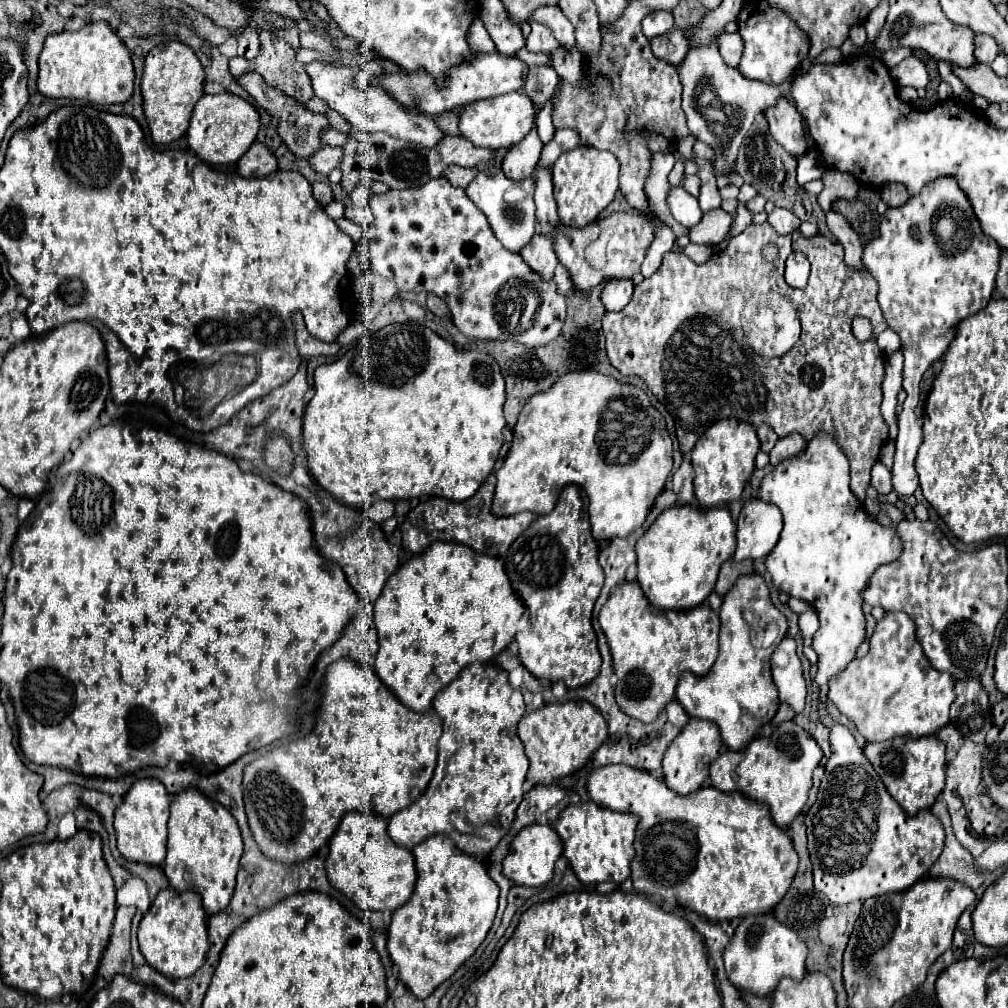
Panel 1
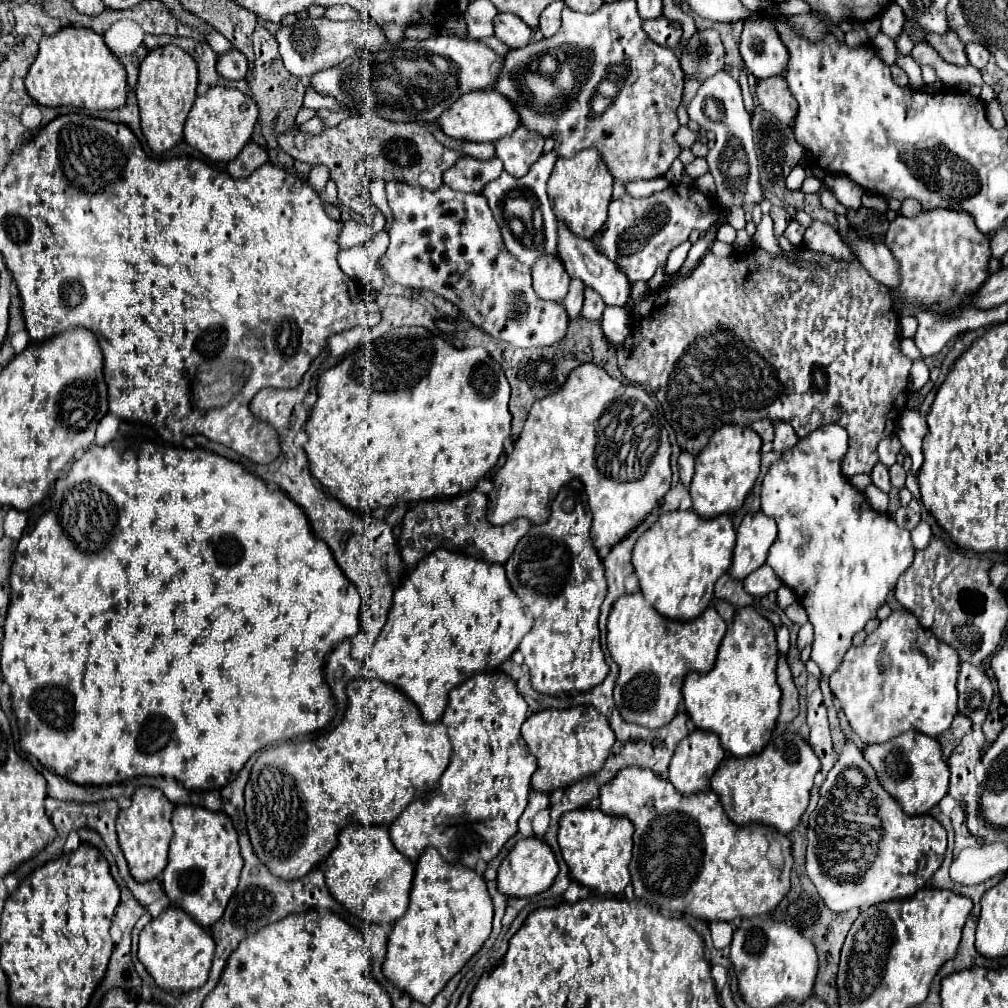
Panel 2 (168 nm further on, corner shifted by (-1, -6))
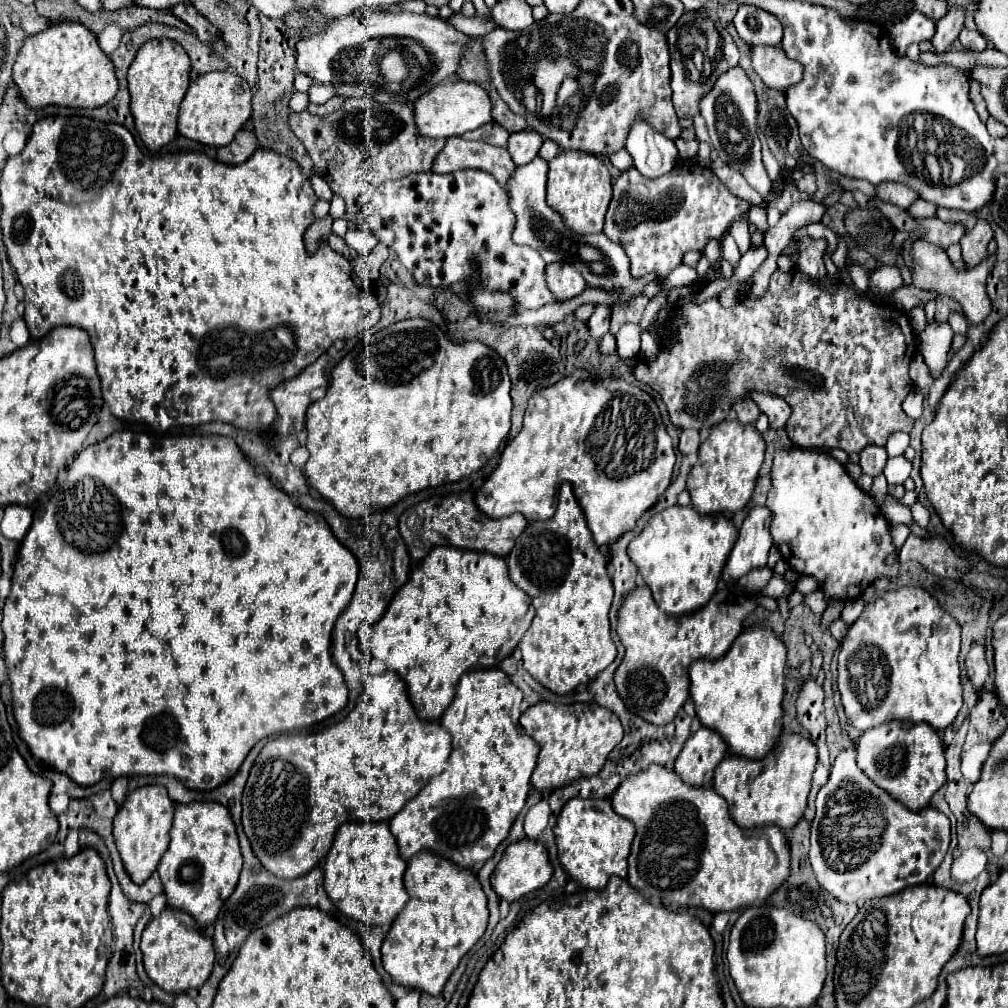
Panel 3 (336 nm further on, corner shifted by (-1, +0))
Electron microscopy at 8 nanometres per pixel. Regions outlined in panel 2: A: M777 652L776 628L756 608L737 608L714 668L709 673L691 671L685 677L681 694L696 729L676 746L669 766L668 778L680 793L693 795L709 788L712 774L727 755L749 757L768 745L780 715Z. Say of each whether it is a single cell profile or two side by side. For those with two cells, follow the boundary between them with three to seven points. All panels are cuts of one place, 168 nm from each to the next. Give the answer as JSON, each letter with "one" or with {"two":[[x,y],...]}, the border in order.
{"A":{"two":[[696,728],[711,730],[719,739],[726,755]]}}

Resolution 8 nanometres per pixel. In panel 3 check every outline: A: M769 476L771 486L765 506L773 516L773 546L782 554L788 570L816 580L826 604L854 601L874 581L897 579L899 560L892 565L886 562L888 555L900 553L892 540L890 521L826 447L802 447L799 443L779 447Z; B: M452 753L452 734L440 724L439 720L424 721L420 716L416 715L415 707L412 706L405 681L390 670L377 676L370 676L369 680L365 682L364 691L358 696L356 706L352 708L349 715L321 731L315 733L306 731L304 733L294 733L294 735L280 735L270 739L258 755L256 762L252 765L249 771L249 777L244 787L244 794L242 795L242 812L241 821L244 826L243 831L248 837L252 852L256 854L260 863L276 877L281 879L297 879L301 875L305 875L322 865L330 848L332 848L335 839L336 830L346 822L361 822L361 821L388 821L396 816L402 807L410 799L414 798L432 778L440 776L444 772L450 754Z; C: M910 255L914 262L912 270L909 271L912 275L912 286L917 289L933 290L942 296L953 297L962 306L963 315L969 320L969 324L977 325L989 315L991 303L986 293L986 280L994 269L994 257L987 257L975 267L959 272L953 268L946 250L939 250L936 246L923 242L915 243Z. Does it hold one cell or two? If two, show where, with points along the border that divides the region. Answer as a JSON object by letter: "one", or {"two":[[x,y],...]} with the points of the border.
{"A":"one","B":"one","C":"one"}

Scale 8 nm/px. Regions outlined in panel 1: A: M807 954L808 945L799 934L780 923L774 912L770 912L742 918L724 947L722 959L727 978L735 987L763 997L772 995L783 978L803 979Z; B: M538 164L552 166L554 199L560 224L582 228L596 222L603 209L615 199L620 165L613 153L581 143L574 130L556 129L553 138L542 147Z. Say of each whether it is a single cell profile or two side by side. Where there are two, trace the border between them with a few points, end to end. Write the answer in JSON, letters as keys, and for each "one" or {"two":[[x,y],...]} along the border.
{"A":"one","B":{"two":[[581,145],[566,150],[552,165]]}}

